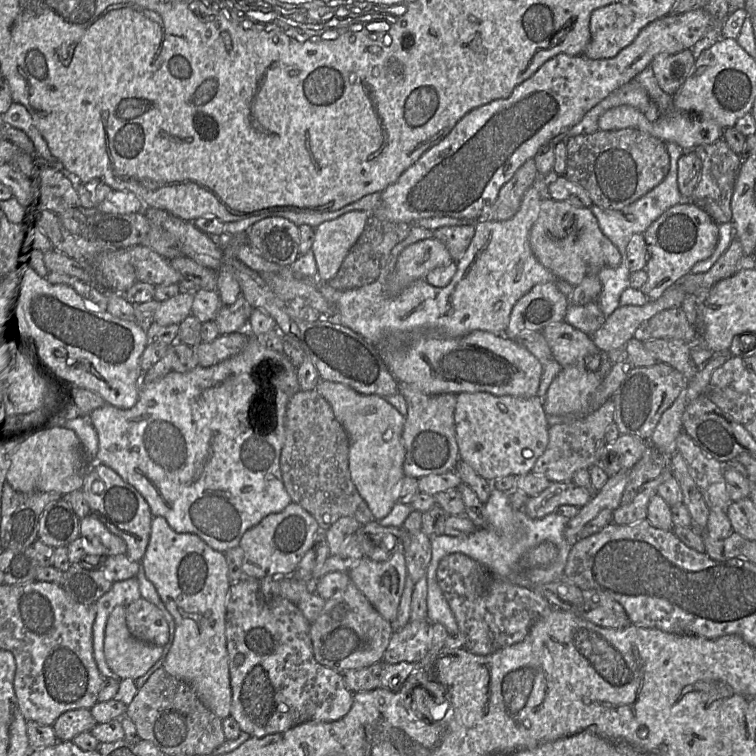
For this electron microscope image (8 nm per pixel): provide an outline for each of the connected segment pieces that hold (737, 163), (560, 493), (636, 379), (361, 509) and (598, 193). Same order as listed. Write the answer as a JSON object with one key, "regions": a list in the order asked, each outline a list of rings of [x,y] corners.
{"regions":[[[[724,139],[713,144],[696,147],[691,151],[694,151],[701,159],[701,176],[690,199],[683,201],[688,201],[701,208],[717,225],[732,222],[731,200],[742,164],[740,155],[734,153]]],[[[573,481],[552,482],[540,494],[528,499],[524,512],[530,518],[539,519],[554,513],[561,505],[574,505],[582,508],[592,497],[593,495]]],[[[663,362],[652,366],[633,367],[613,395],[615,404],[614,420],[620,434],[637,436],[649,441],[662,414],[688,386],[681,372]]],[[[316,389],[299,391],[288,402],[285,416],[285,442],[280,455],[280,469],[284,487],[292,499],[308,511],[322,529],[328,529],[339,518],[351,516],[361,525],[375,520],[367,503],[351,480],[349,471],[349,438],[337,421],[331,405]]],[[[633,128],[573,136],[566,148],[564,177],[582,187],[593,205],[605,210],[621,210],[637,201],[659,185],[670,170],[665,143]]]]}

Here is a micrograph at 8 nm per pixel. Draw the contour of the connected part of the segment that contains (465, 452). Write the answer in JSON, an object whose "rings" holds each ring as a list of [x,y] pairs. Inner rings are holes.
{"rings":[[[488,392],[457,394],[454,412],[460,460],[488,481],[532,471],[549,442],[543,399],[537,396],[496,396]]]}

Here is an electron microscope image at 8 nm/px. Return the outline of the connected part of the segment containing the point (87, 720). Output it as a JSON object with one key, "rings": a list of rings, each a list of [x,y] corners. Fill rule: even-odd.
{"rings":[[[87,708],[63,712],[51,725],[58,741],[71,741],[80,733],[90,732],[97,724]]]}

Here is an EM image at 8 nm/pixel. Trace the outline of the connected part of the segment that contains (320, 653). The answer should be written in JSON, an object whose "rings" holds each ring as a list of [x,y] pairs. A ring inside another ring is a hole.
{"rings":[[[350,580],[340,593],[327,599],[319,616],[310,624],[310,639],[316,661],[336,672],[361,669],[383,660],[394,630]]]}

